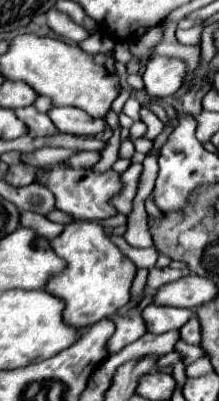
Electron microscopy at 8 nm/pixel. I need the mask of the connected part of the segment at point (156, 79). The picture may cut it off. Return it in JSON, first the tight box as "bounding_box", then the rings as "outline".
{"bounding_box":[142,57,186,97],"outline":[[[152,57],[142,79],[144,79],[144,91],[150,97],[168,97],[176,93],[186,77],[186,63],[180,59],[170,57]]]}

